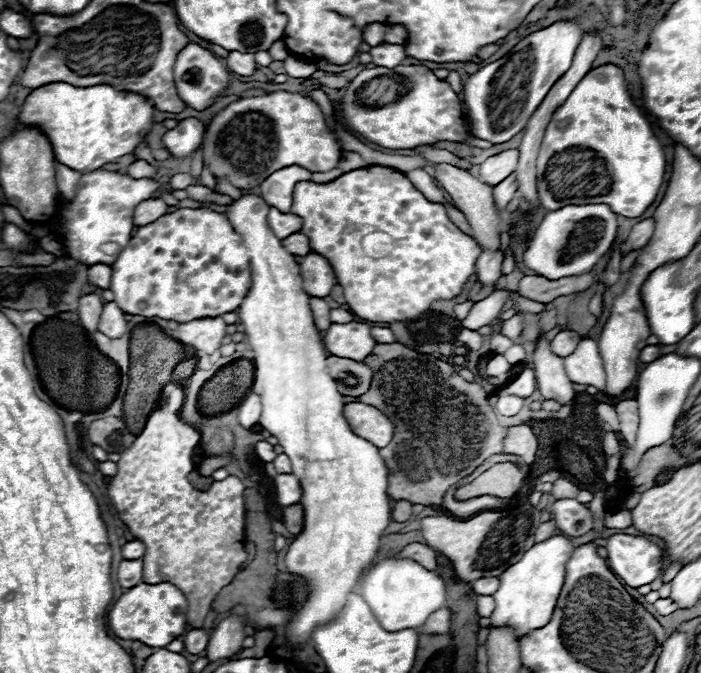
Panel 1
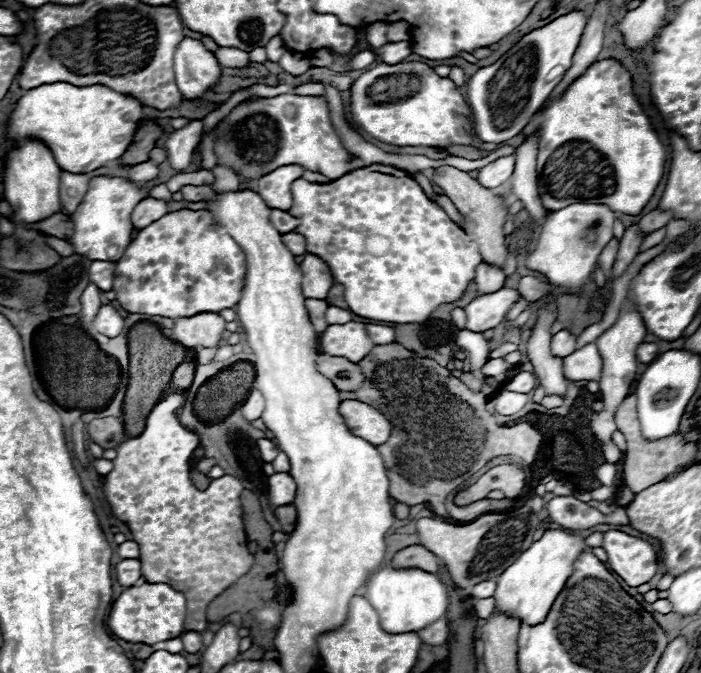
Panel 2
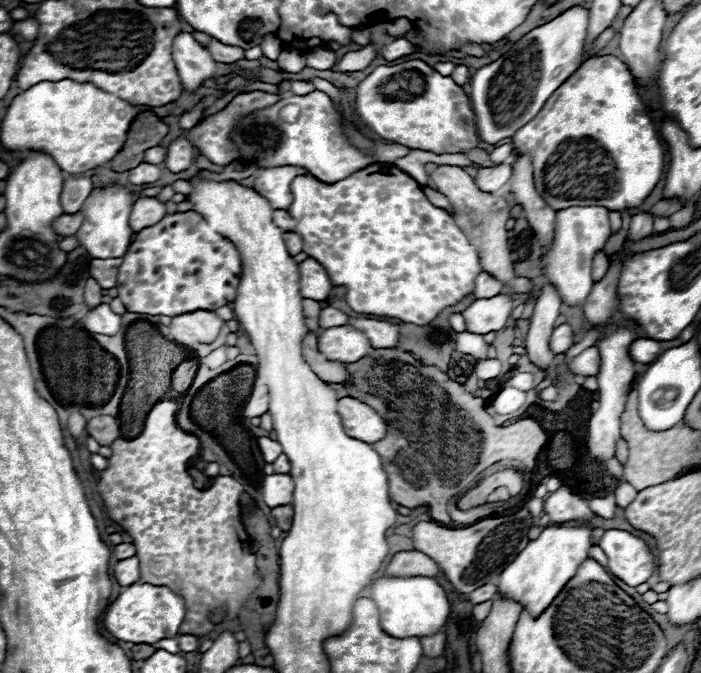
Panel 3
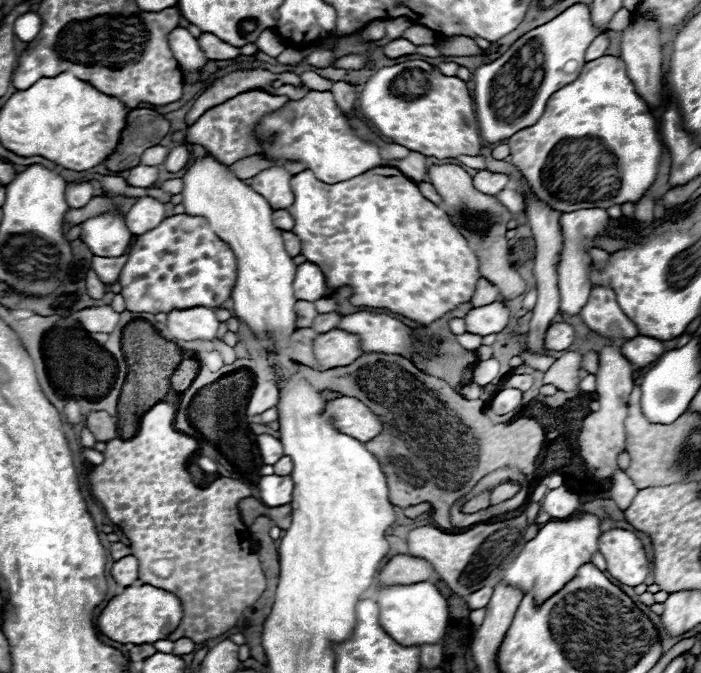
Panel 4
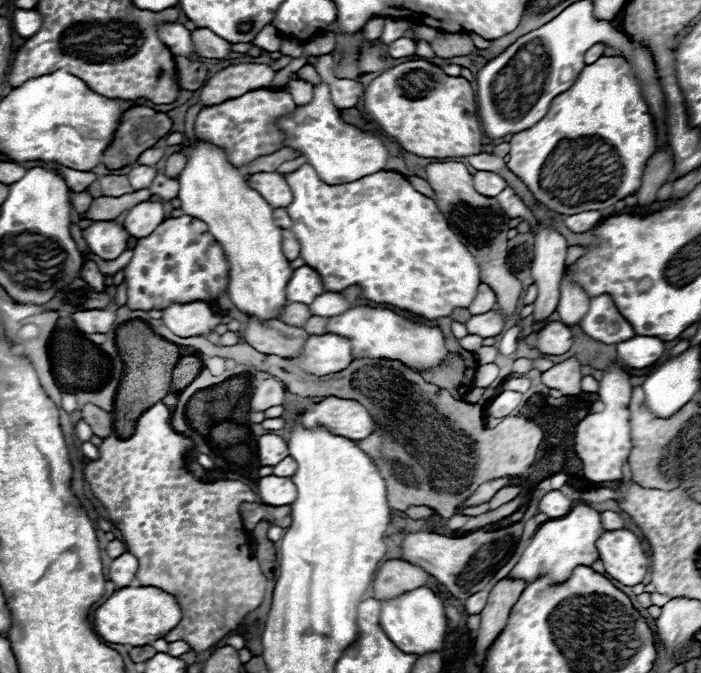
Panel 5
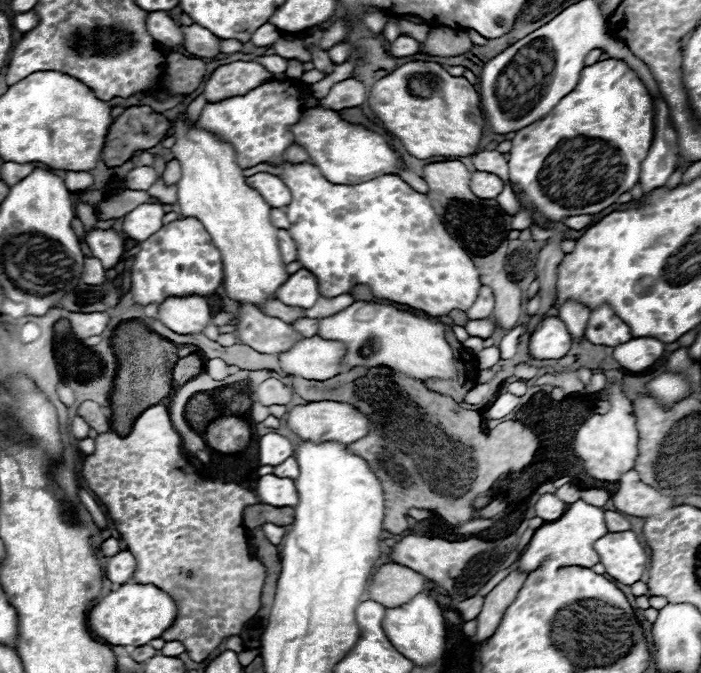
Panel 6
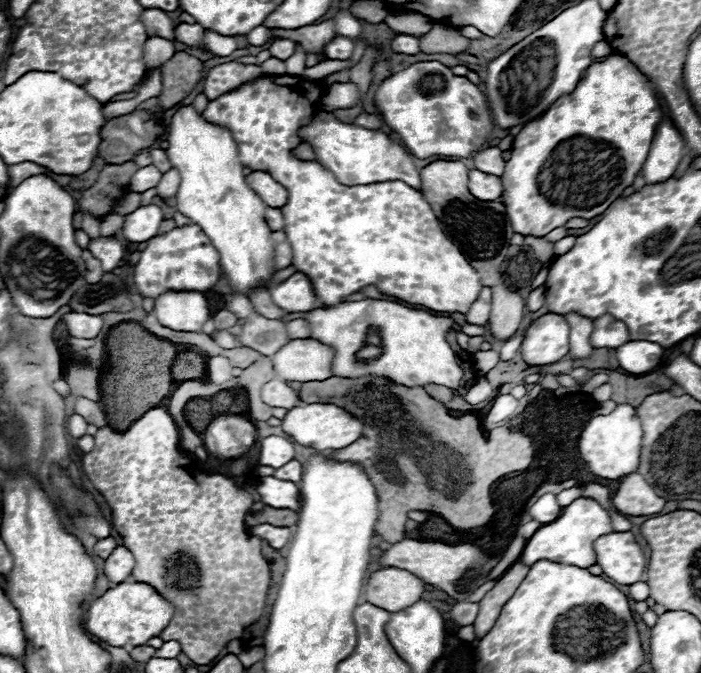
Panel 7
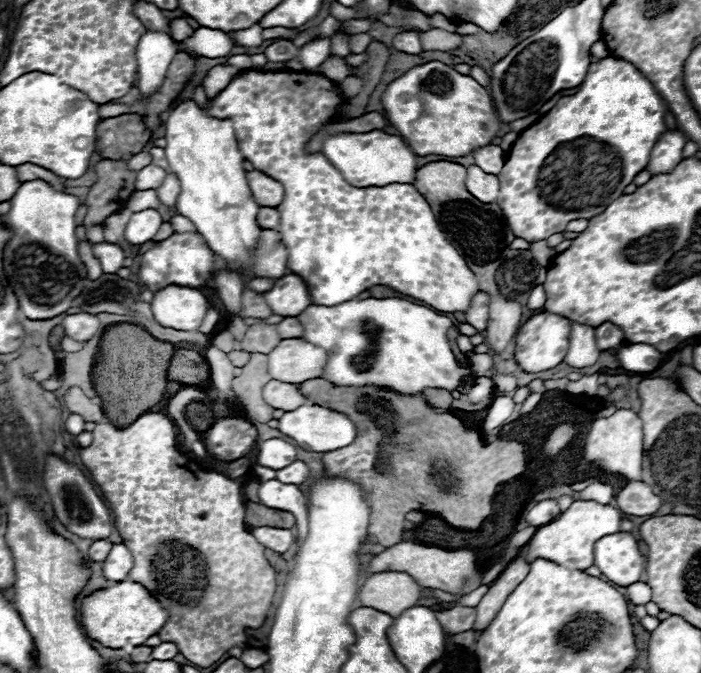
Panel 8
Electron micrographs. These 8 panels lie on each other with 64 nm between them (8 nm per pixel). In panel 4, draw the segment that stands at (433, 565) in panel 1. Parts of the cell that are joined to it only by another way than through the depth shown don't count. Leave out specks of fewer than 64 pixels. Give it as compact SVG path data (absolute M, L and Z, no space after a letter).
M410 554L394 556L378 574L378 582L382 584L414 584L418 580L436 578L432 564L424 558L416 558Z

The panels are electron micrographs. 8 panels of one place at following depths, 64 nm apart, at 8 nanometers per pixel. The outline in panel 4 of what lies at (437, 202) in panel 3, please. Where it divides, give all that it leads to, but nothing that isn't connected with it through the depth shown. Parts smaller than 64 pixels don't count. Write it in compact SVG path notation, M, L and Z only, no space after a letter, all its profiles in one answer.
M420 182L418 188L420 188L420 192L422 192L430 202L434 202L436 206L442 206L442 198L440 198L440 194L434 190L432 184L428 184L428 182Z

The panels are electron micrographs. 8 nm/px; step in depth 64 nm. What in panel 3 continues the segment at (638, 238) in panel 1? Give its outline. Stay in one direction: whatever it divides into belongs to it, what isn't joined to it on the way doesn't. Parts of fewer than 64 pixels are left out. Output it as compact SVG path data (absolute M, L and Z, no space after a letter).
M660 200L656 206L652 206L650 214L652 214L652 218L658 218L658 216L672 216L678 210L680 210L678 202L674 202L674 200L670 200L670 202L668 200Z

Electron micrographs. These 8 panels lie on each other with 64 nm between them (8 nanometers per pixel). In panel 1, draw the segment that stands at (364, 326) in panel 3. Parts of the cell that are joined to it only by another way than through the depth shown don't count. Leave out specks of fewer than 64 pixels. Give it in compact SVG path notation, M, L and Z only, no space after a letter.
M374 326L370 330L370 334L374 336L374 340L378 344L392 344L392 342L396 342L396 338L394 338L394 334L392 334L390 328L378 328L378 326Z

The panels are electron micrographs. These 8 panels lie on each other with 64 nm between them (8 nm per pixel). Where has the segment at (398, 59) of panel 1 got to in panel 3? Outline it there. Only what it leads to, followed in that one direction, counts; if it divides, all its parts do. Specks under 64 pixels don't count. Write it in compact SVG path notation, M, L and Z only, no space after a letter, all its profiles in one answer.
M400 38L400 40L394 40L394 42L390 42L390 44L386 44L384 48L382 48L382 56L386 58L386 60L398 60L398 58L402 58L402 56L408 56L408 54L412 54L412 52L416 52L416 46L412 44L412 42L408 42L406 38Z

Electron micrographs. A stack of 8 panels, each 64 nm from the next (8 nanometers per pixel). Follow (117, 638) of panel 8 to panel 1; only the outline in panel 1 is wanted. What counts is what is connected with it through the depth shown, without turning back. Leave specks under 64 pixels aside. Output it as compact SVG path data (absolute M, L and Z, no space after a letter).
M160 582L160 584L138 584L130 588L126 594L122 594L112 610L108 612L108 626L110 630L124 640L140 640L146 646L152 648L164 648L178 636L186 634L188 624L186 624L186 596L182 590L178 590L170 582Z

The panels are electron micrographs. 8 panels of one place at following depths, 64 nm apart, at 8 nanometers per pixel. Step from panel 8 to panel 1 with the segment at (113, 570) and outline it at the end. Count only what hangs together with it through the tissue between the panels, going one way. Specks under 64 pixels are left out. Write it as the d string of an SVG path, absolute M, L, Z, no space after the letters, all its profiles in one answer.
M122 560L118 566L118 582L124 588L132 588L142 582L142 560Z

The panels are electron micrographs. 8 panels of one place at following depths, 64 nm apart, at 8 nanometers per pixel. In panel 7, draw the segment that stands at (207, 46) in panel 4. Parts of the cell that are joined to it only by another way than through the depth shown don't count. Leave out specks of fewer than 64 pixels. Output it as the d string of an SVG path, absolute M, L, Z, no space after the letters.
M178 24L176 36L178 36L178 42L190 48L204 50L204 28L200 24Z

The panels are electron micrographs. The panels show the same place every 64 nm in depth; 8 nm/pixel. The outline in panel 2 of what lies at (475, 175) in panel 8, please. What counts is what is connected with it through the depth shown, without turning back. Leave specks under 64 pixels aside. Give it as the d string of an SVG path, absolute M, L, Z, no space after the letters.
M514 154L502 156L502 158L486 164L484 168L480 168L476 180L478 180L484 188L498 188L500 184L504 184L504 182L512 176L514 164L516 164L516 156L514 156Z

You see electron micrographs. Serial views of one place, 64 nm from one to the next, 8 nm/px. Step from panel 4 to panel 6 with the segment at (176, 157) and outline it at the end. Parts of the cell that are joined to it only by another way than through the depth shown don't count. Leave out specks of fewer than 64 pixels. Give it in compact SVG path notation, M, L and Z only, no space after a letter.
M176 158L166 164L166 170L164 170L162 178L164 178L166 184L178 184L178 180L180 180L180 162Z

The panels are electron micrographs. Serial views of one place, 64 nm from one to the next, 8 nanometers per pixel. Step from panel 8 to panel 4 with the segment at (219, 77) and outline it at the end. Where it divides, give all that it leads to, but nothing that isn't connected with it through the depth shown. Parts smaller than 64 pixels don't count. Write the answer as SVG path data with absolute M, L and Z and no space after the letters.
M236 70L236 72L230 72L222 78L218 78L204 94L200 94L200 98L194 102L192 110L186 114L184 122L188 126L192 126L206 110L234 98L236 94L242 94L242 92L248 92L248 90L258 90L266 84L270 84L272 80L276 80L278 76L268 72L268 70Z

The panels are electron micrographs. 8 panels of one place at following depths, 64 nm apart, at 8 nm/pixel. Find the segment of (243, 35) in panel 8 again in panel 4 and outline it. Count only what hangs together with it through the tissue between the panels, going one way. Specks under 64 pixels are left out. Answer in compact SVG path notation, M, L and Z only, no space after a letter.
M274 30L262 32L262 36L258 36L258 40L256 40L256 46L258 46L264 54L268 54L268 56L272 56L272 58L276 58L276 56L286 48L284 42L282 42L282 38L280 38Z

